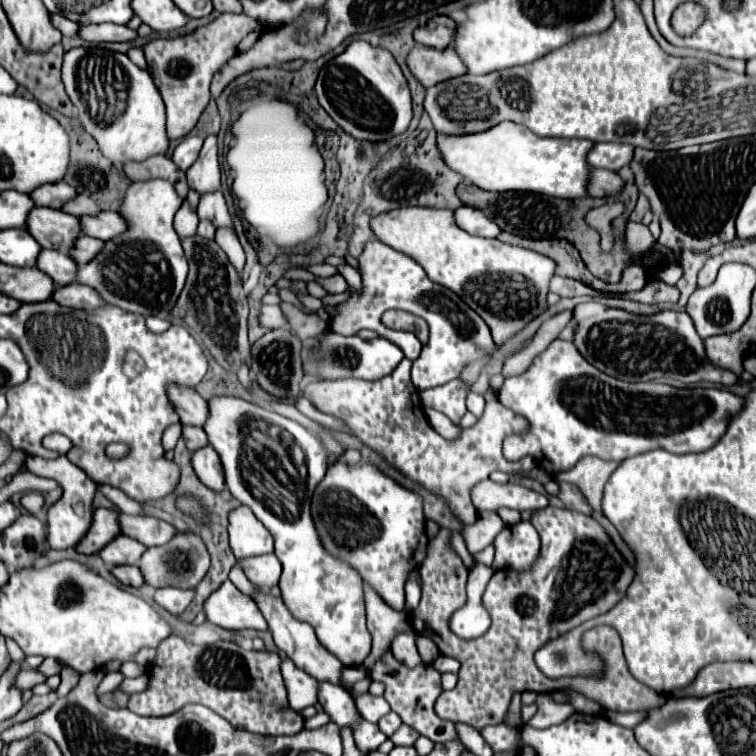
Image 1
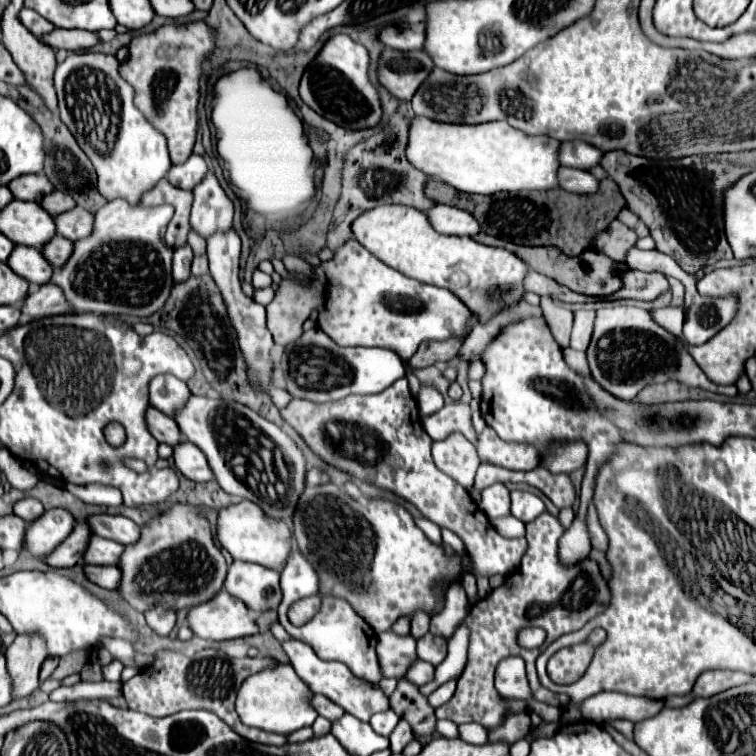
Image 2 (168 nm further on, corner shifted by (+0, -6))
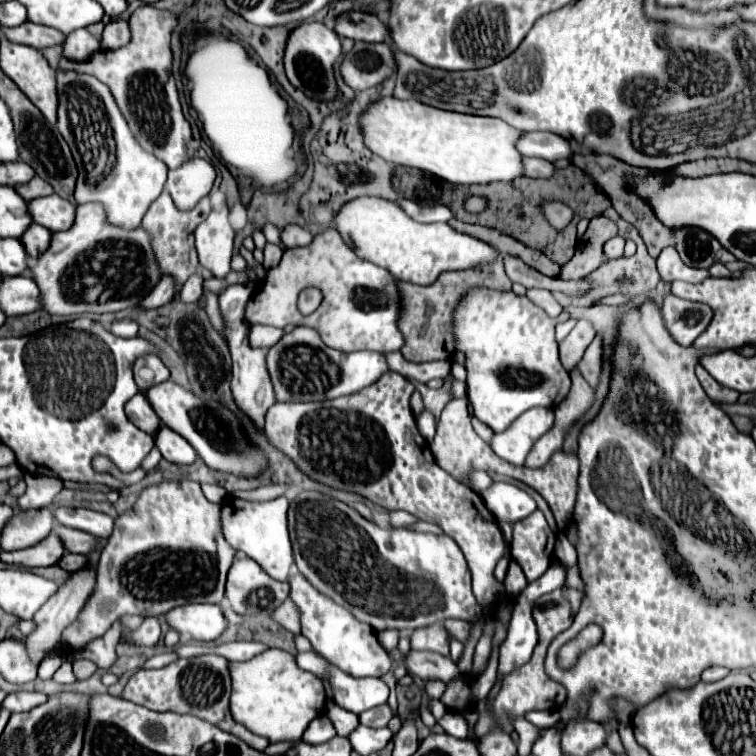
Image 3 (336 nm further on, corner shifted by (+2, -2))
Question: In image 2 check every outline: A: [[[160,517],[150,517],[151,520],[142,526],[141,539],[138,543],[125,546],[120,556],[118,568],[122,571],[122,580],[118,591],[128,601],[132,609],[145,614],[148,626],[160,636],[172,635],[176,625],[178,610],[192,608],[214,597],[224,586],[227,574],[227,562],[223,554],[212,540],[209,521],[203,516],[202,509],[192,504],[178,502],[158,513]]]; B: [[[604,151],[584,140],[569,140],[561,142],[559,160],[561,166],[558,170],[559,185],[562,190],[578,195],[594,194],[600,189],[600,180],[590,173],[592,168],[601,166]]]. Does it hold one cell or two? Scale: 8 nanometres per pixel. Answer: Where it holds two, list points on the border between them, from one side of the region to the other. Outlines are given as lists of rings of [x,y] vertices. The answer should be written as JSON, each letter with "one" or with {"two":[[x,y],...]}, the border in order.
{"A":{"two":[[176,612],[173,608],[159,603],[153,605],[144,613]]},"B":{"two":[[561,166],[572,166],[589,170]]}}

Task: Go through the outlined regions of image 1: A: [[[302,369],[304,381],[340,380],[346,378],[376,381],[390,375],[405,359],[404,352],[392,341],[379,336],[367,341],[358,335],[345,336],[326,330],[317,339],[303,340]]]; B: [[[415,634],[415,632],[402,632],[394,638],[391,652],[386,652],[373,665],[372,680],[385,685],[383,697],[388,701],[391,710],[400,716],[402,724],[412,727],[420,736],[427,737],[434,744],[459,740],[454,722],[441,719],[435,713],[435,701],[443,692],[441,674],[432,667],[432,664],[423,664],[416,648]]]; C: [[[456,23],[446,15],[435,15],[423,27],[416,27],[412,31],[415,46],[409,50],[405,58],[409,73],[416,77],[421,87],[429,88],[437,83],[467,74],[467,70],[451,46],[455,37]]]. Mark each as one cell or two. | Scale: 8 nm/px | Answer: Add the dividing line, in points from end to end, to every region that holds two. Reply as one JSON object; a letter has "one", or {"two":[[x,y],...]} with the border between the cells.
{"A":"one","B":{"two":[[391,651],[397,660],[408,667],[422,664]]},"C":{"two":[[415,44],[419,43],[439,49],[450,46]]}}

